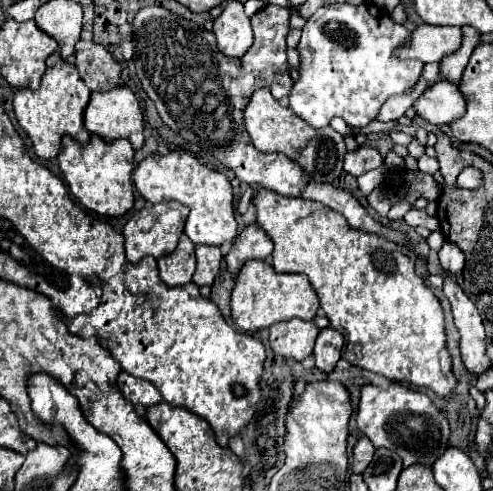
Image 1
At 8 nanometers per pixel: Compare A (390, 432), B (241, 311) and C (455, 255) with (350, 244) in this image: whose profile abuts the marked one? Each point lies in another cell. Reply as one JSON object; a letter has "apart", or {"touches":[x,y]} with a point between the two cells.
{"A":{"touches":[402,383]},"B":{"touches":[300,273]},"C":"apart"}

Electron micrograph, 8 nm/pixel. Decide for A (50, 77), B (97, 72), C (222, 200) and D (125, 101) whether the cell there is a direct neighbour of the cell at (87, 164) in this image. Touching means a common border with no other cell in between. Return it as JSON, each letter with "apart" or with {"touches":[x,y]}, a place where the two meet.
{"A":{"touches":[74,140]},"B":"apart","C":{"touches":[132,175]},"D":{"touches":[115,139]}}

